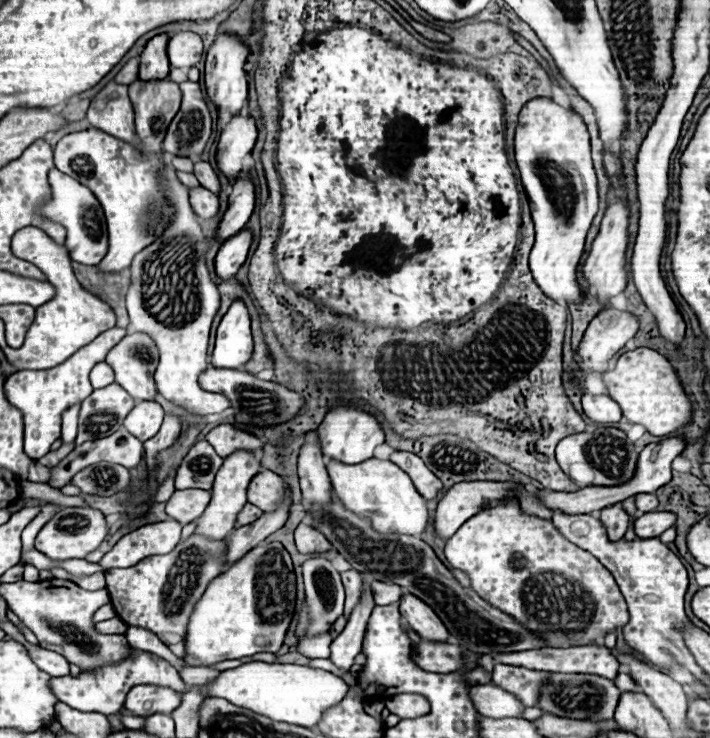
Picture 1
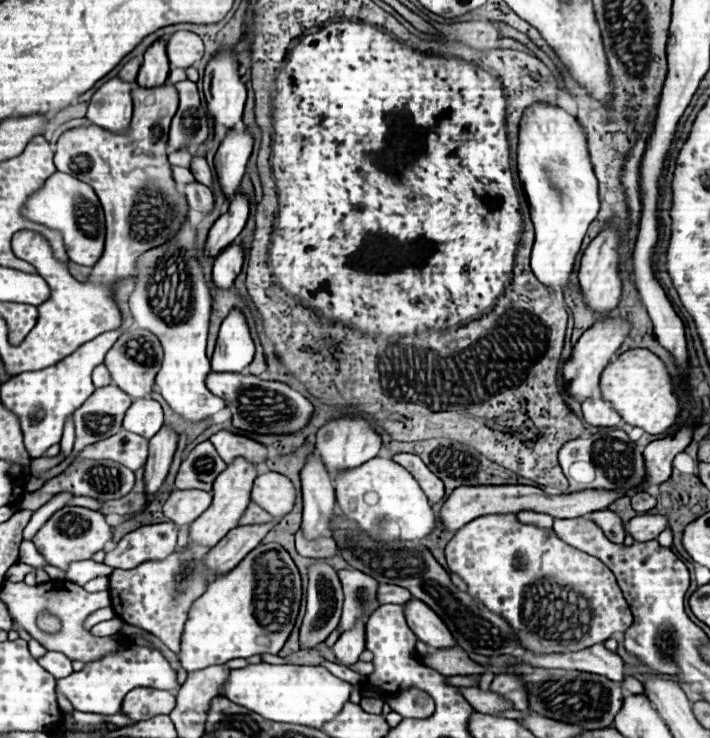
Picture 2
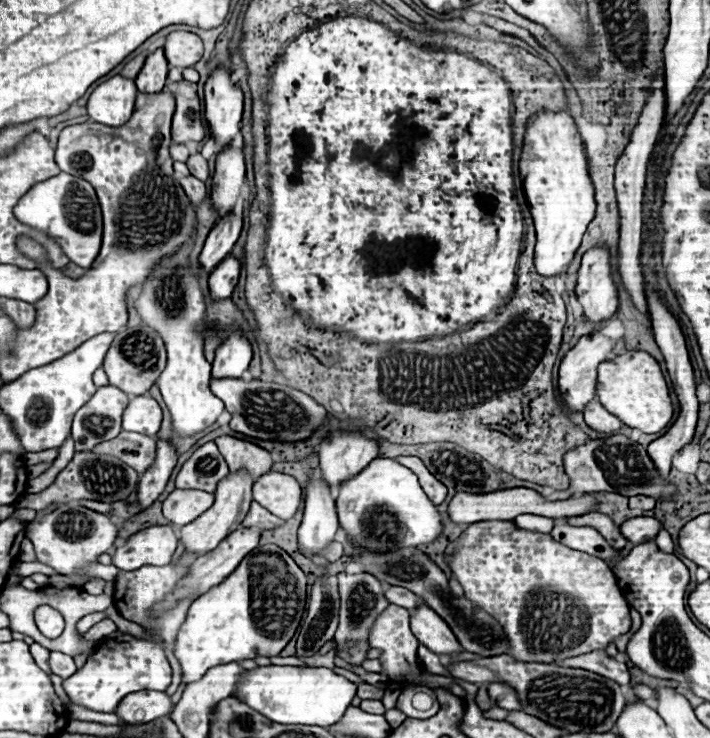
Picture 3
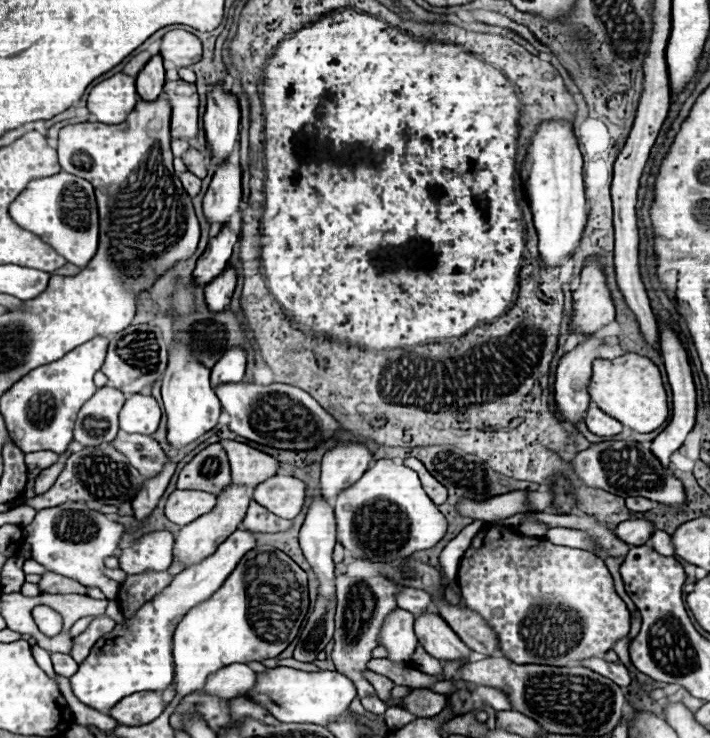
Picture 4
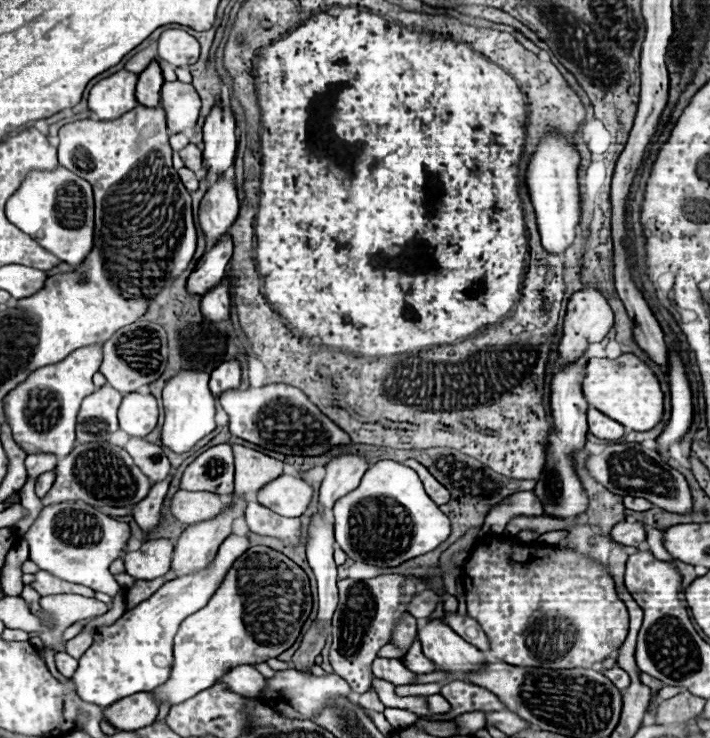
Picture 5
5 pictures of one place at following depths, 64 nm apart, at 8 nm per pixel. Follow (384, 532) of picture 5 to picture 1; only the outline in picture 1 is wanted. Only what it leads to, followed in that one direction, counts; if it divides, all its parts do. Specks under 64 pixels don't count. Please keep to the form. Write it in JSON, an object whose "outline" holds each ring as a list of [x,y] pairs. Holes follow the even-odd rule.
{"outline":[[[370,458],[362,464],[342,464],[338,460],[328,460],[326,470],[330,476],[332,492],[360,516],[372,520],[374,530],[378,532],[402,532],[410,536],[418,536],[424,532],[428,524],[428,510],[424,498],[412,488],[412,480],[390,460]]]}

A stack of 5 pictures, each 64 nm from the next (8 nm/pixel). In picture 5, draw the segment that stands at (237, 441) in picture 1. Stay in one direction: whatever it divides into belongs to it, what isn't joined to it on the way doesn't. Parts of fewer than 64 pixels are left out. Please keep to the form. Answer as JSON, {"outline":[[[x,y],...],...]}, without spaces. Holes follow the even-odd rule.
{"outline":[[[230,444],[234,454],[234,490],[246,498],[252,498],[266,482],[282,474],[284,464],[262,452],[250,450],[240,444]]]}

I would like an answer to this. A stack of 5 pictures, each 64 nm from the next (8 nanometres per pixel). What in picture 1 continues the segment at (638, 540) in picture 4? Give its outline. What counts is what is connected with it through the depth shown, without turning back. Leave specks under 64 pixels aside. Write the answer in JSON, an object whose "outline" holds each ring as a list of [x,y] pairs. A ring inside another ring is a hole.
{"outline":[[[648,512],[634,522],[634,530],[638,538],[656,538],[664,530],[672,528],[676,524],[674,512]]]}

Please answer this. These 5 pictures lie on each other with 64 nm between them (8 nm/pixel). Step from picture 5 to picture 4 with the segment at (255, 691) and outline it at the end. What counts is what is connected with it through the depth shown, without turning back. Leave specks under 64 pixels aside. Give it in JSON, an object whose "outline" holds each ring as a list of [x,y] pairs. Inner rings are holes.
{"outline":[[[230,664],[220,668],[216,674],[210,674],[206,684],[192,692],[192,694],[206,694],[206,696],[218,696],[218,698],[236,698],[244,696],[246,690],[254,686],[256,672],[252,672],[246,664]]]}

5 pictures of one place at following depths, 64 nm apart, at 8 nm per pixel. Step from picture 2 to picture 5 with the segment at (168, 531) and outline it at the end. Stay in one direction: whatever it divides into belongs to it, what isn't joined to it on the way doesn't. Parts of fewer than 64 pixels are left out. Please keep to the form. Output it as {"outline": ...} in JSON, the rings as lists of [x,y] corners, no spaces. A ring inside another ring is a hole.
{"outline":[[[154,538],[142,544],[136,552],[126,552],[124,568],[126,574],[138,580],[152,580],[164,576],[170,570],[172,542],[168,538]]]}

